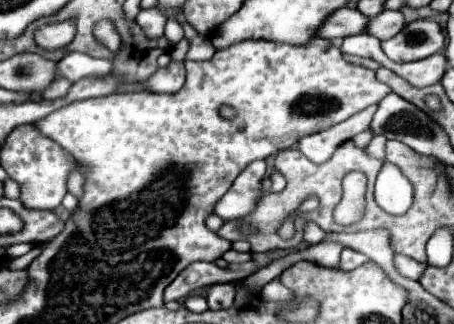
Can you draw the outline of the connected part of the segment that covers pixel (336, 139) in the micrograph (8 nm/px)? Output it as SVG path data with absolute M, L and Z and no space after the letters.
M366 107L364 111L352 115L350 119L326 129L326 131L320 131L320 133L314 133L314 135L308 135L308 137L302 137L298 141L298 149L312 161L312 163L324 163L332 157L334 149L348 141L350 137L366 131L372 123L372 117L376 113L376 107Z

